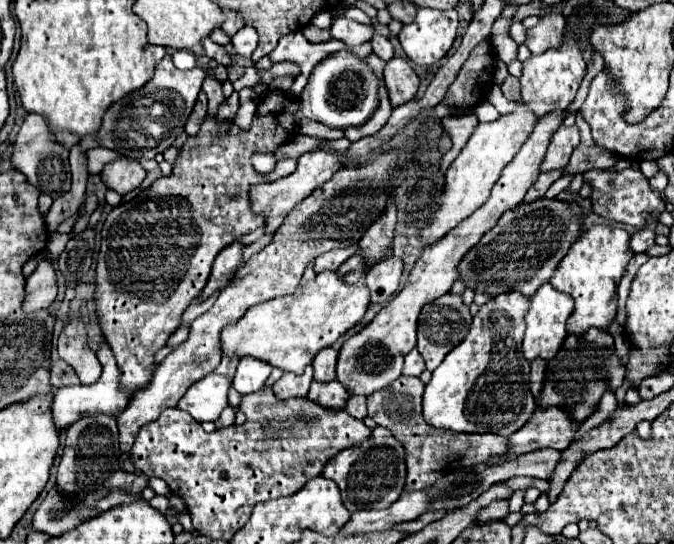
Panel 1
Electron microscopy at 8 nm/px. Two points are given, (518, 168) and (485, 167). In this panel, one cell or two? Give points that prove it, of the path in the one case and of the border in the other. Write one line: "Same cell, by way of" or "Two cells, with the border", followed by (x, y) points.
Two cells, with the border (480, 207), (485, 203), (486, 198), (489, 198), (491, 189), (499, 180), (505, 165), (513, 160), (513, 157), (519, 152), (521, 145), (533, 132)

